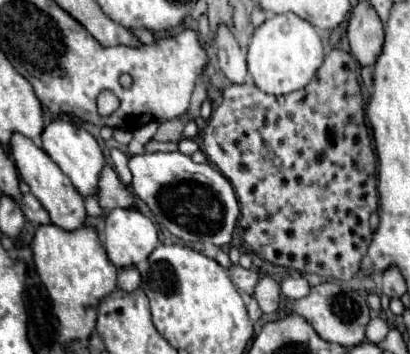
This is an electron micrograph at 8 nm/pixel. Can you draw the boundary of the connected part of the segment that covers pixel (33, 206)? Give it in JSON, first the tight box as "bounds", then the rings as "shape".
{"bounds":[21,193,49,225],"shape":[[[33,193],[23,195],[21,199],[21,209],[25,213],[25,217],[37,225],[49,223],[49,213],[43,209],[43,205],[37,201],[37,197],[33,197]]]}

